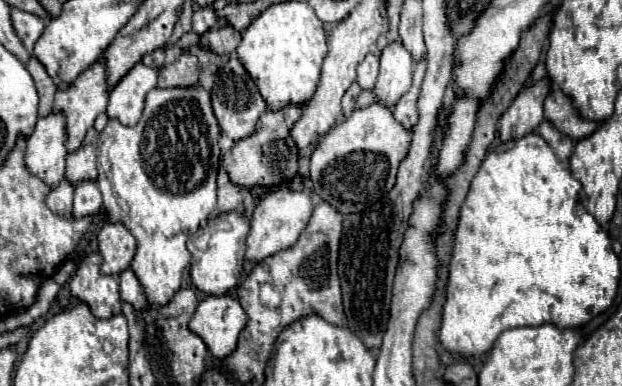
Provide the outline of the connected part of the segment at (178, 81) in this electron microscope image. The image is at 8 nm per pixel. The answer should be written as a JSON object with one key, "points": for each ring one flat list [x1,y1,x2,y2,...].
{"points":[[182,53,174,63,158,69,158,87,192,87,198,85,200,65,196,55]]}

